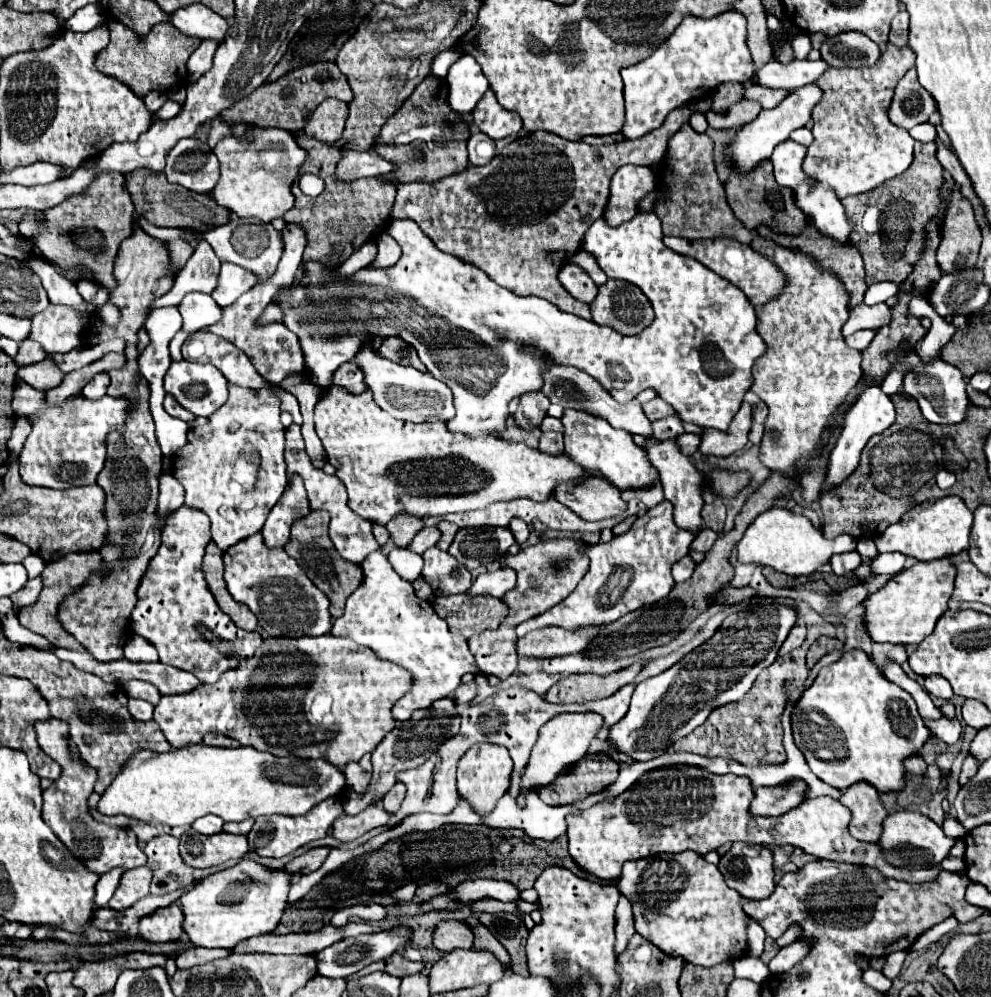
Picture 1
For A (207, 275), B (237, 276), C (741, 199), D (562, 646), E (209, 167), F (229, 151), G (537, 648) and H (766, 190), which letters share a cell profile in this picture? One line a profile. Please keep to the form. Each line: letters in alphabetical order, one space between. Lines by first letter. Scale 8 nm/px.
A
B
C H
D G
E
F

